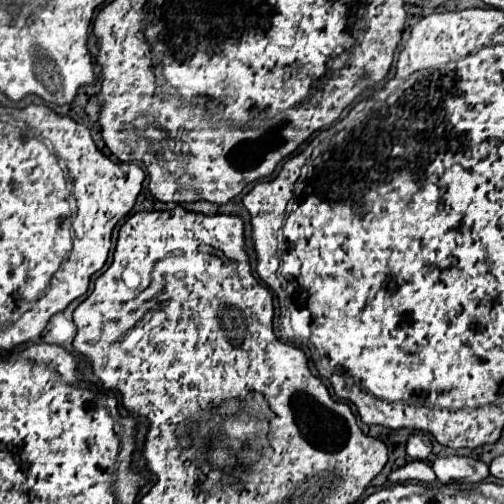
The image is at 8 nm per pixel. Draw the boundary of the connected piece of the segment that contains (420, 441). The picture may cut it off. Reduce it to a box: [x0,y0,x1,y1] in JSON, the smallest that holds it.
[407,432,431,460]

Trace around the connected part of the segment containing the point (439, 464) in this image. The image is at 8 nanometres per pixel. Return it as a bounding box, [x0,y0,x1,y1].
[431,456,489,484]

